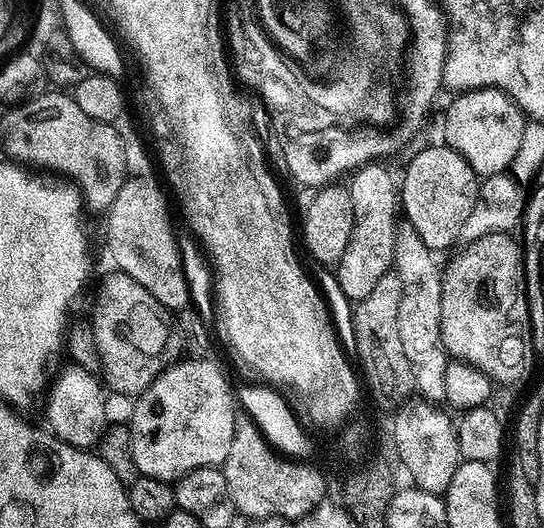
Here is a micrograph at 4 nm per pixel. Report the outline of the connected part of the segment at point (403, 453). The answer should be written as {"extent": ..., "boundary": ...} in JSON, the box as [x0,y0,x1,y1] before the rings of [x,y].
{"extent":[391,398,463,494],"boundary":[[[410,398],[406,400],[400,408],[396,409],[395,415],[392,417],[394,420],[393,440],[391,439],[391,444],[400,460],[400,467],[405,467],[406,470],[409,471],[409,476],[413,479],[410,481],[412,481],[416,487],[438,494],[443,494],[447,490],[451,478],[455,478],[455,470],[461,465],[463,459],[461,451],[459,450],[457,425],[454,417],[451,418],[448,414],[450,415],[444,407],[438,406],[436,403],[420,398]]]}

